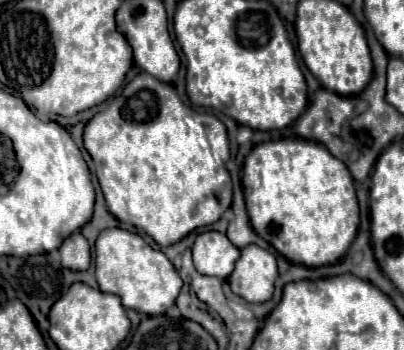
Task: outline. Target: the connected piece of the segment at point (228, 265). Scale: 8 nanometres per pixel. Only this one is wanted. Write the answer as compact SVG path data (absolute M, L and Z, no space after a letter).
M204 231L192 245L192 257L196 269L202 275L226 279L232 273L236 259L240 257L240 249L234 247L224 233Z

